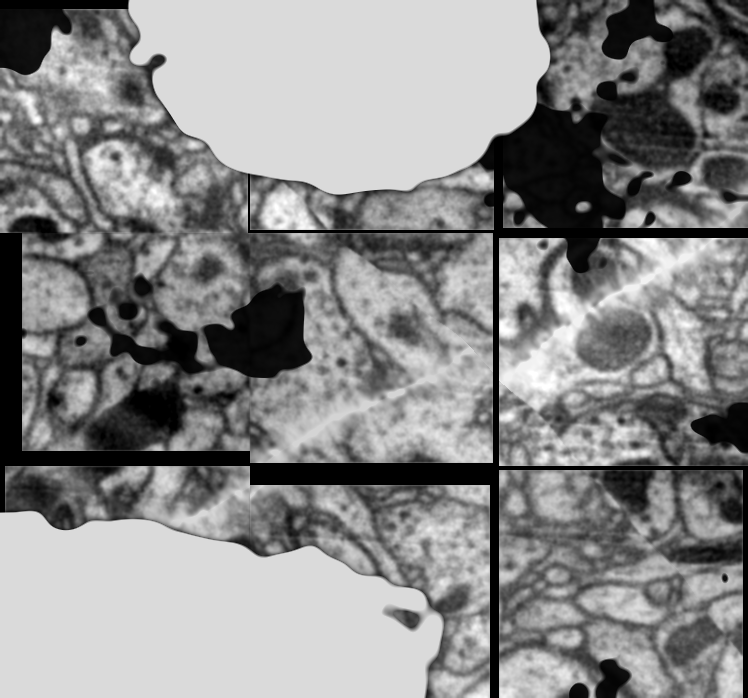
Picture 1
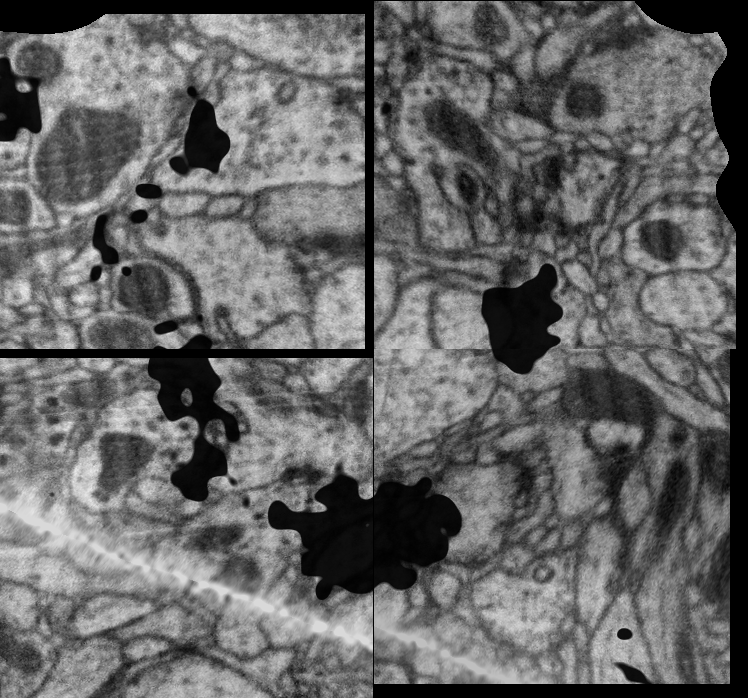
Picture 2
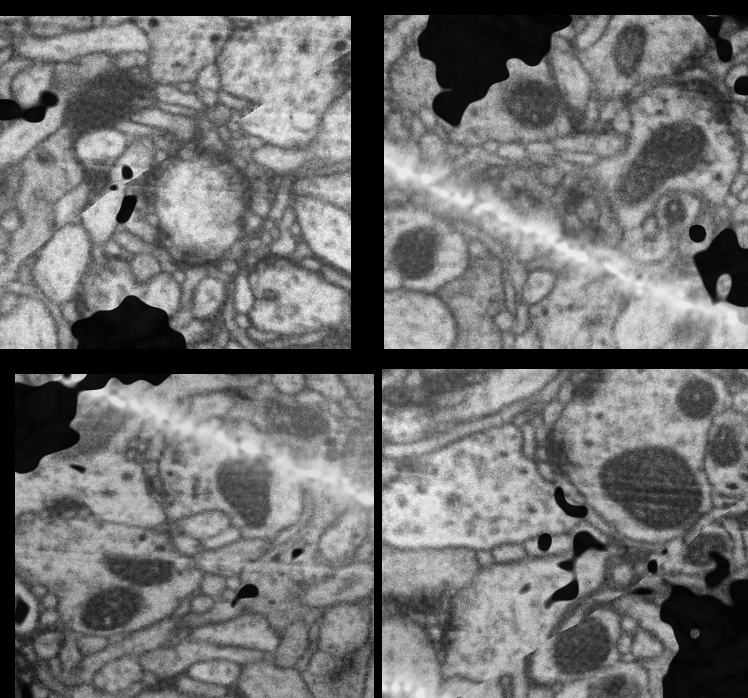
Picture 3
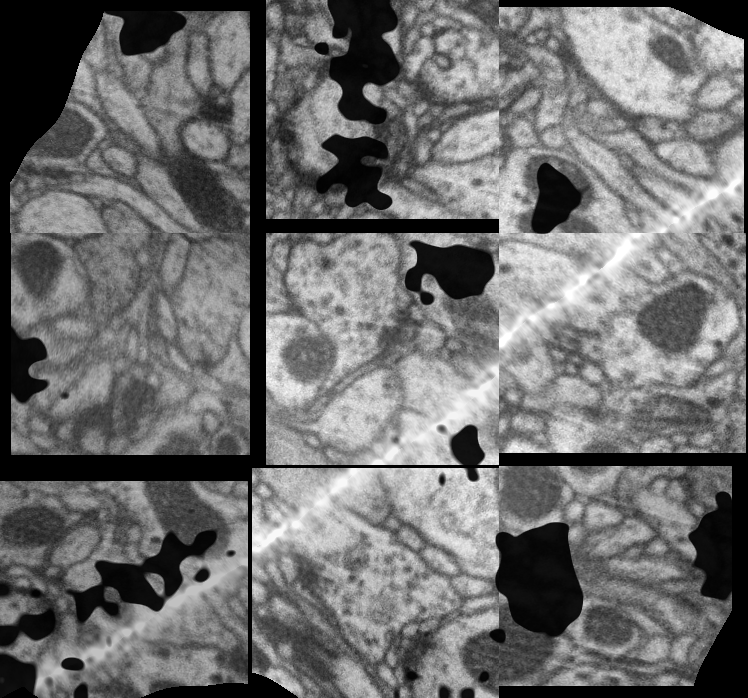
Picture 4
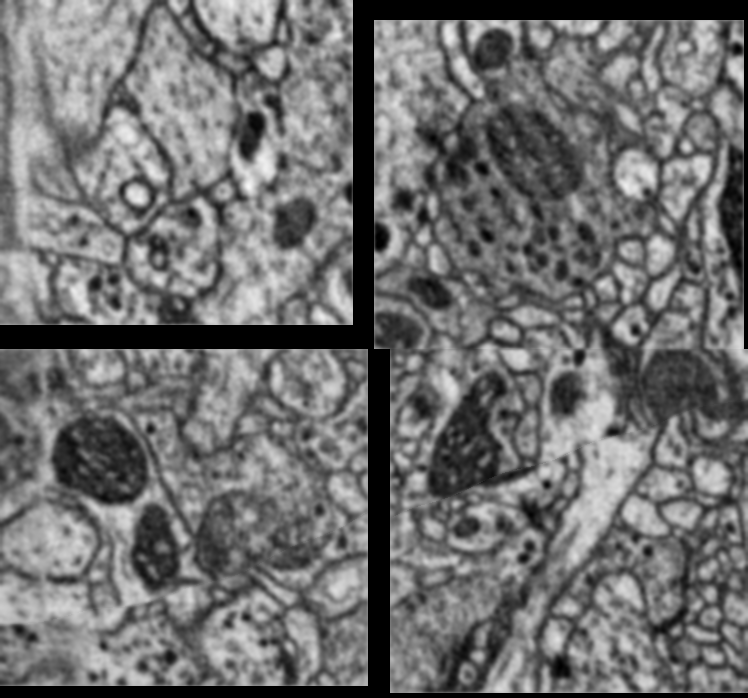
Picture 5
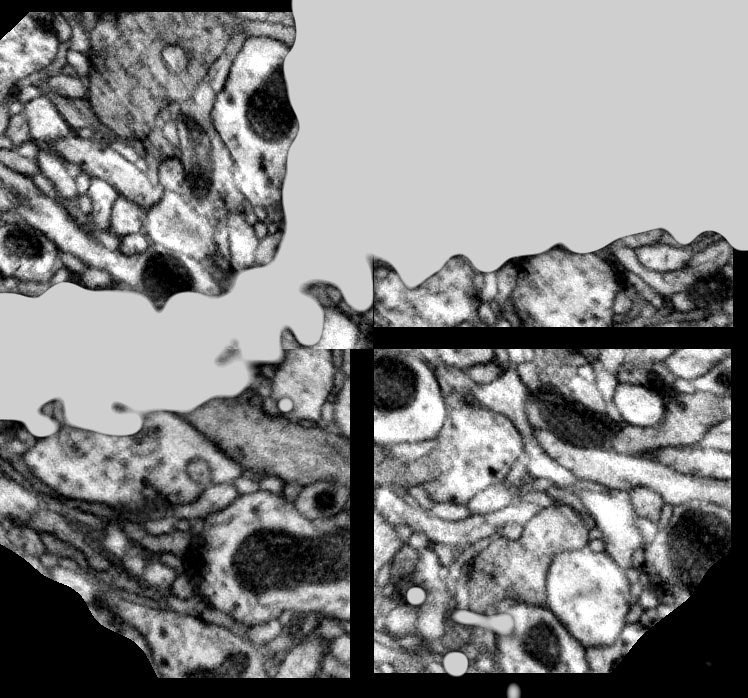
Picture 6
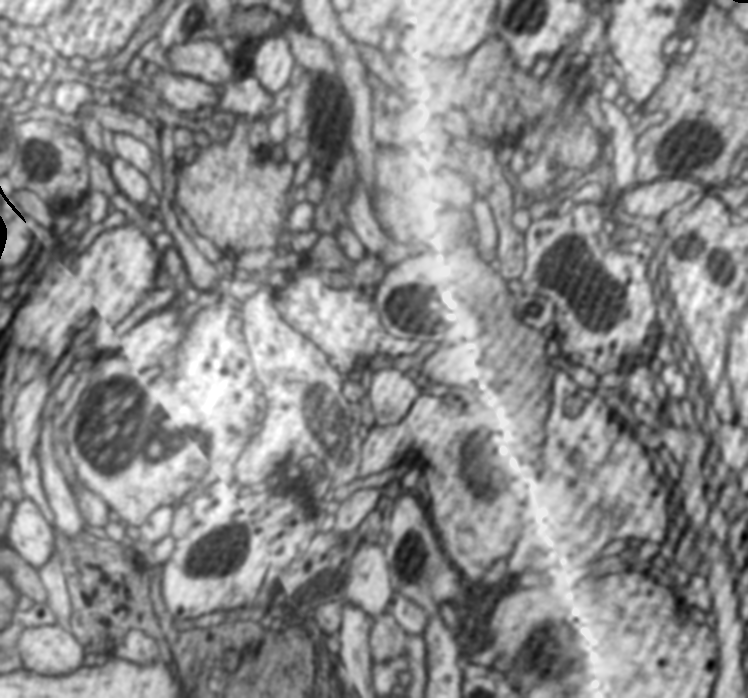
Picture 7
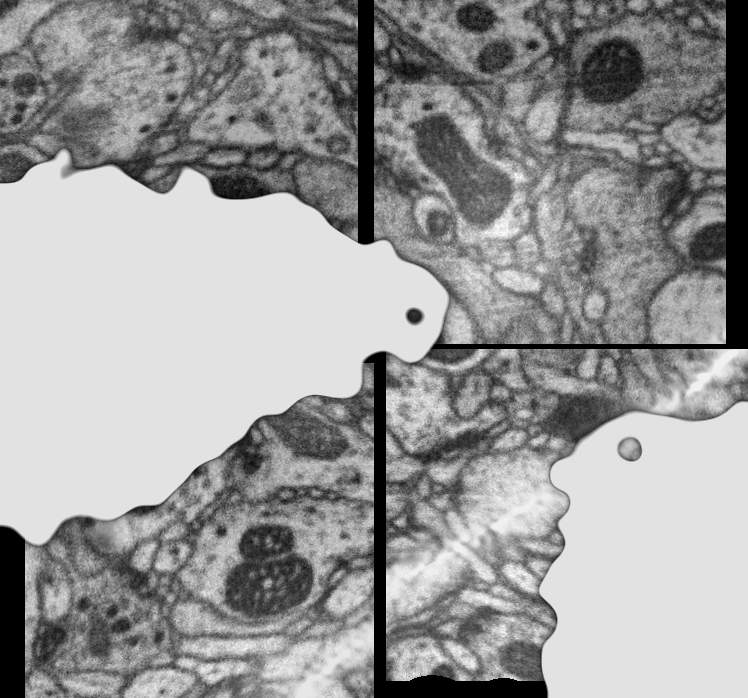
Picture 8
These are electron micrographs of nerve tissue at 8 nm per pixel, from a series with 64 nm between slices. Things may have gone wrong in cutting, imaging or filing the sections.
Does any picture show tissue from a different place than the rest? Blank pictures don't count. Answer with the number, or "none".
5

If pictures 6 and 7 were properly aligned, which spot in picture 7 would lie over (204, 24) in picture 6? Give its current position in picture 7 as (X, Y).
(192, 661)

